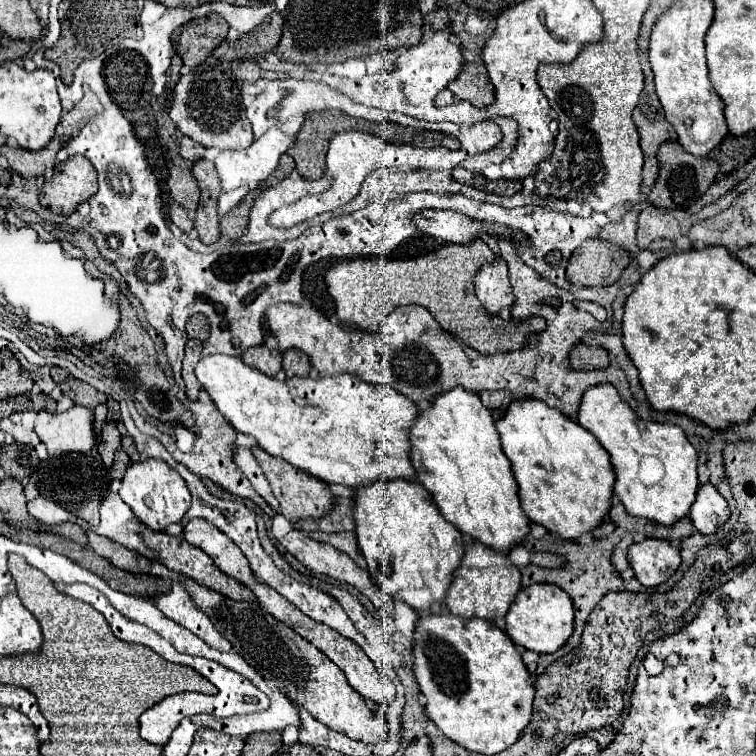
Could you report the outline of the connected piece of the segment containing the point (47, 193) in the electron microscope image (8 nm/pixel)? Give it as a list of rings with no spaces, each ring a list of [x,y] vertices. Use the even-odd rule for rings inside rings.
[[[73,155],[57,163],[53,175],[45,179],[39,203],[55,215],[71,215],[79,203],[97,193],[95,167],[83,155]]]

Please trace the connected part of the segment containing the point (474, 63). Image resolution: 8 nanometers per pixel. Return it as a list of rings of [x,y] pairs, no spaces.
[[[463,41],[463,45],[465,45],[463,49],[465,69],[461,71],[461,77],[457,77],[457,81],[449,83],[449,89],[457,99],[469,101],[477,109],[489,107],[491,103],[495,103],[495,91],[481,57],[481,47],[485,43],[479,45],[479,43]]]

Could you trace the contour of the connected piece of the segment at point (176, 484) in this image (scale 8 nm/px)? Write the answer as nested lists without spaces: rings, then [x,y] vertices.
[[[145,459],[133,463],[121,481],[119,495],[131,507],[133,515],[153,531],[163,531],[171,523],[181,523],[191,505],[191,493],[183,477],[161,459]]]

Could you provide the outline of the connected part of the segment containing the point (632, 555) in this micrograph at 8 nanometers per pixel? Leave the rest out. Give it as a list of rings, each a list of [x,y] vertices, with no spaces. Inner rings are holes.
[[[645,539],[629,547],[627,559],[635,571],[635,577],[645,587],[657,587],[665,583],[681,565],[679,549],[661,539]]]

